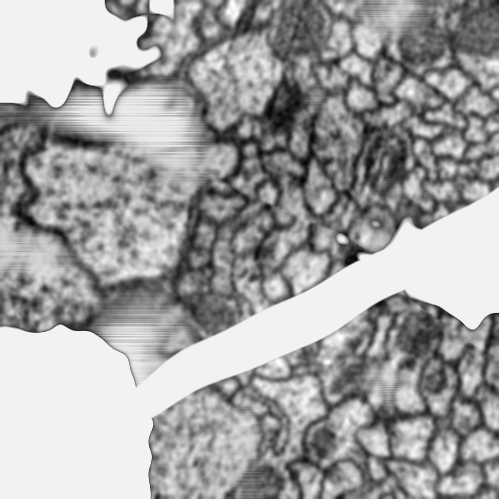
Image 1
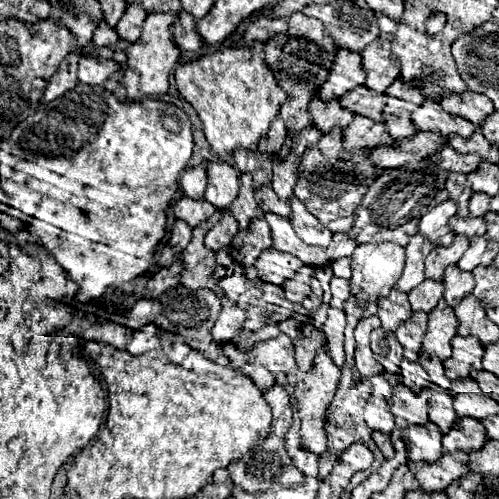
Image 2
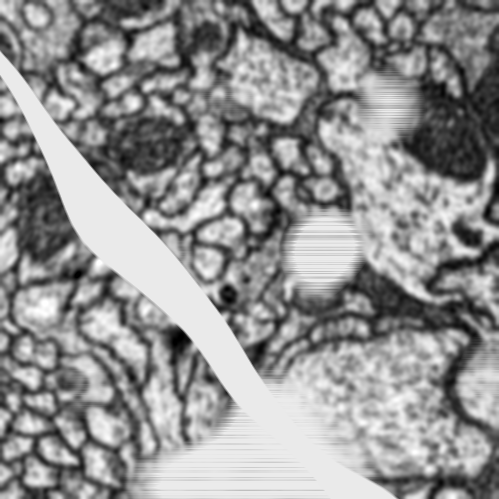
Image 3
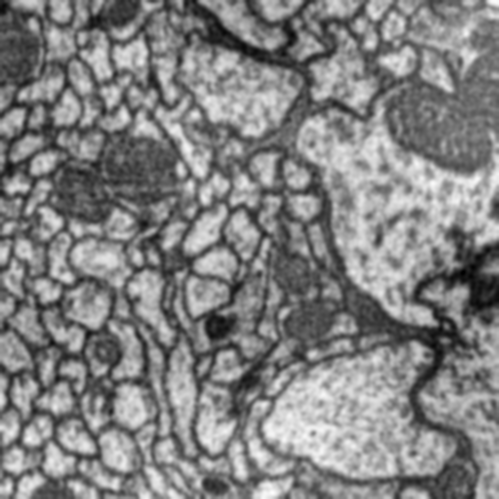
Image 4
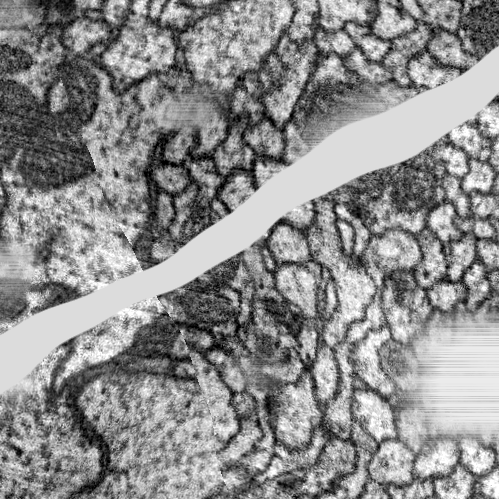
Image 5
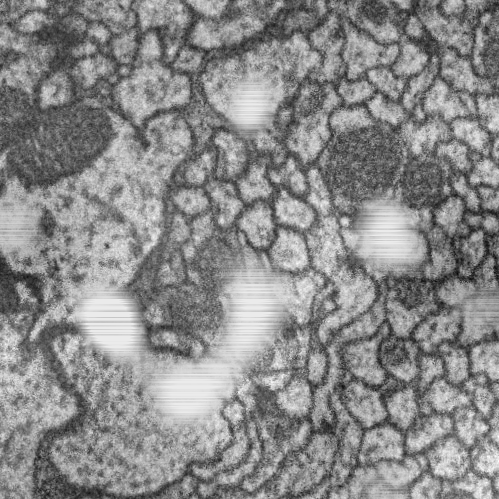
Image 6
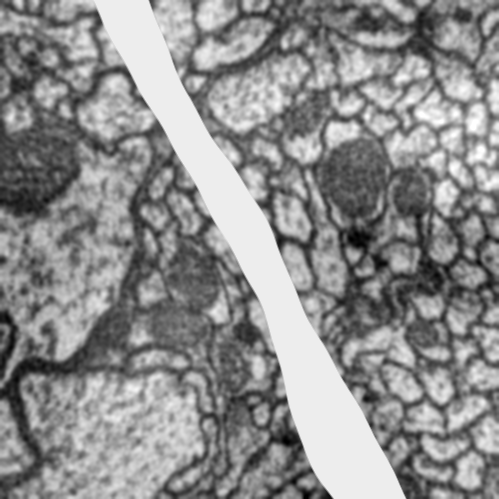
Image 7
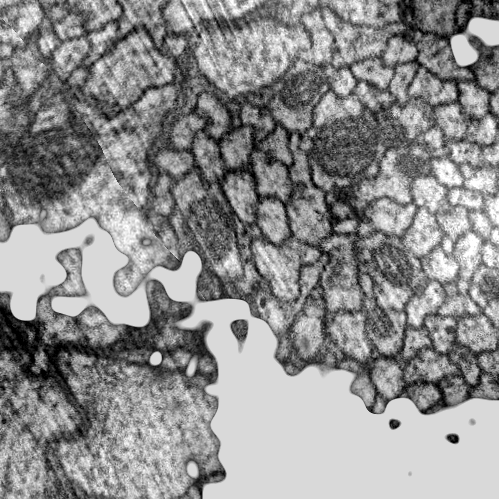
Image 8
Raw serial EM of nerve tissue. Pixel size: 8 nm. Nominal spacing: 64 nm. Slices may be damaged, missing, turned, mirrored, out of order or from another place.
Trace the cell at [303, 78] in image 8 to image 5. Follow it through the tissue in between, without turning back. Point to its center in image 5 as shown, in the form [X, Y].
[298, 58]

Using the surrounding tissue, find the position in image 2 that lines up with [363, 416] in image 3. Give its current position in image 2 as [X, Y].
[168, 434]

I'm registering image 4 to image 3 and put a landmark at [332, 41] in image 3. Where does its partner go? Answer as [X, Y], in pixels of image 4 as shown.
[320, 44]

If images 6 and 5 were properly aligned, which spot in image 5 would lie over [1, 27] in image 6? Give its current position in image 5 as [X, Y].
[5, 33]

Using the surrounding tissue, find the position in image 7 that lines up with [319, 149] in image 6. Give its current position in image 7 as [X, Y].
[316, 161]

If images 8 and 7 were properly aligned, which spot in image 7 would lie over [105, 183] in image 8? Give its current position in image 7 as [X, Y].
[78, 197]

